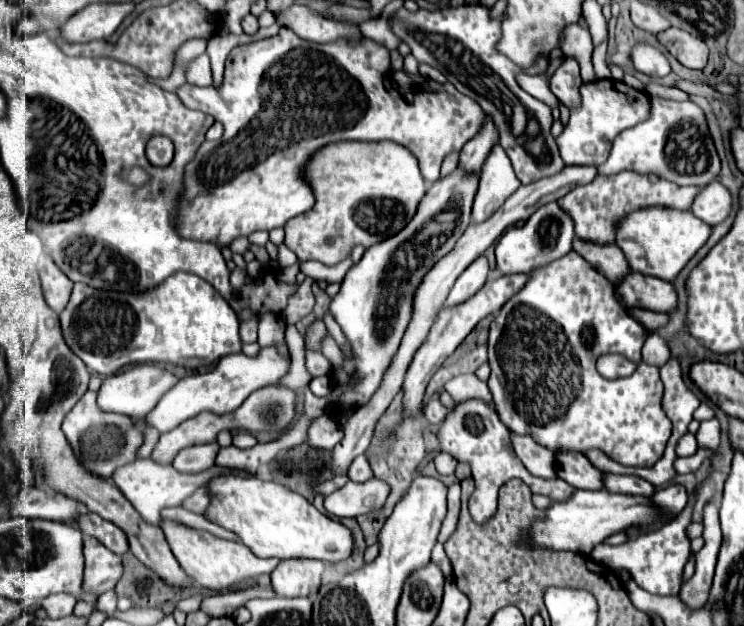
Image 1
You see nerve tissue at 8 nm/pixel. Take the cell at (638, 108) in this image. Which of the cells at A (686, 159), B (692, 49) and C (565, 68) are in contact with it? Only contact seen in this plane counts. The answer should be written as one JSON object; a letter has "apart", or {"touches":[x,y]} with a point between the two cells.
{"A":{"touches":[625,129]},"B":"apart","C":{"touches":[578,97]}}

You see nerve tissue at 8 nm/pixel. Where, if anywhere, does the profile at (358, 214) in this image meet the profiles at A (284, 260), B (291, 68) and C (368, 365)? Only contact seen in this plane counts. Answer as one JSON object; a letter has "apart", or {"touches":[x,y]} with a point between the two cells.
{"A":{"touches":[292,251]},"B":{"touches":[353,141]},"C":{"touches":[405,225]}}

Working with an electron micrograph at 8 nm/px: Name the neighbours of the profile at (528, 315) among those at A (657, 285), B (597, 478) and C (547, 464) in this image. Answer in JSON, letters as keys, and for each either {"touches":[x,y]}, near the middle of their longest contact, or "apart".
{"A":{"touches":[618,298]},"B":{"touches":[571,450]},"C":{"touches":[535,441]}}

